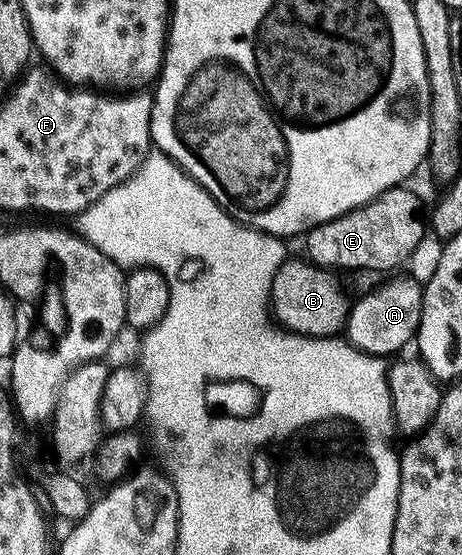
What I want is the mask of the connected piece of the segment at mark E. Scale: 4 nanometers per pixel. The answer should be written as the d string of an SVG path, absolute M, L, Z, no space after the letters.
M409 187L393 188L380 194L363 208L349 212L347 216L336 218L332 222L322 224L318 228L305 233L306 240L305 259L318 268L329 268L342 272L390 272L401 264L406 264L418 252L426 232L428 236L428 220L422 217L422 200L414 192L409 192Z

